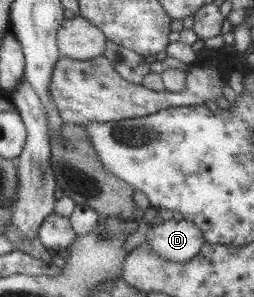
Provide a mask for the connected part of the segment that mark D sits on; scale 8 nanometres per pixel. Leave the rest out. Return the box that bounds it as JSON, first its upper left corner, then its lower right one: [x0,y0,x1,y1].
[145,220,205,262]

